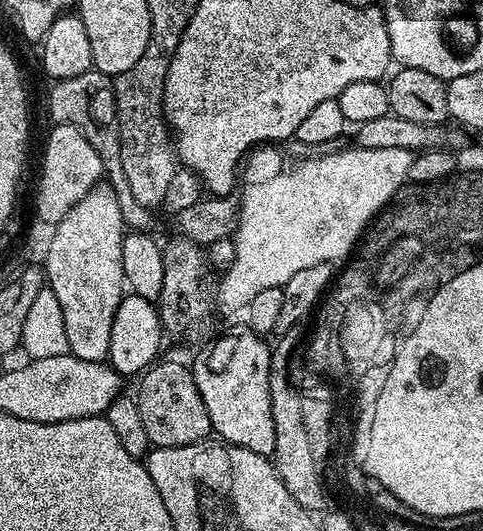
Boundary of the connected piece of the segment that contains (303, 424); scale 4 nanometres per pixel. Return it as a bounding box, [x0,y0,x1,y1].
[269,330,331,512]

